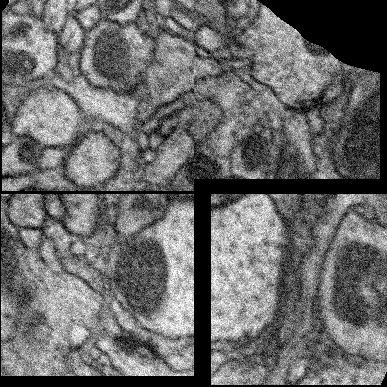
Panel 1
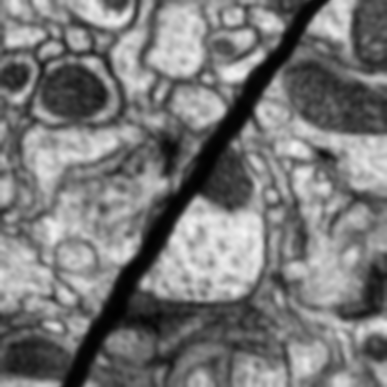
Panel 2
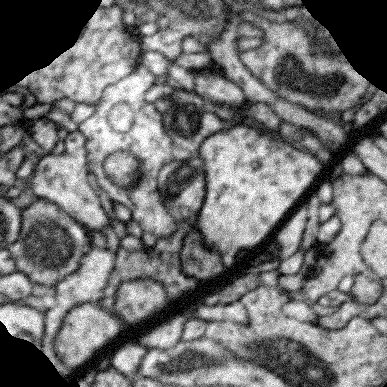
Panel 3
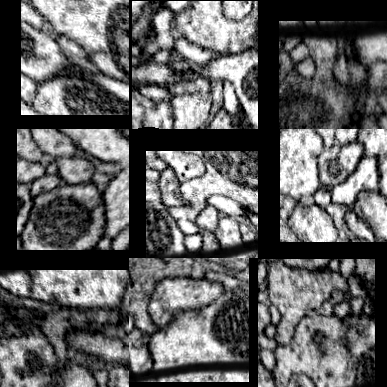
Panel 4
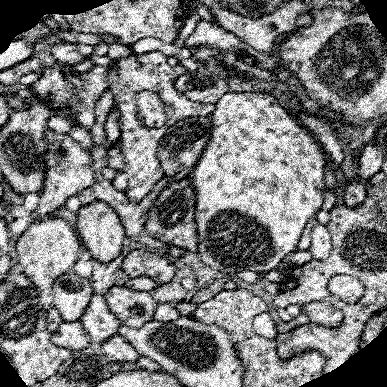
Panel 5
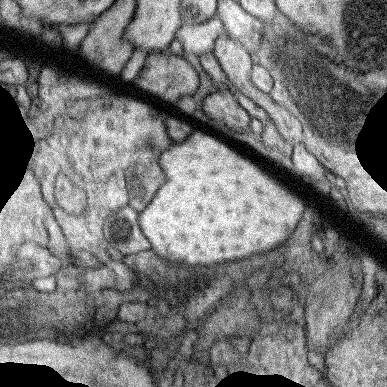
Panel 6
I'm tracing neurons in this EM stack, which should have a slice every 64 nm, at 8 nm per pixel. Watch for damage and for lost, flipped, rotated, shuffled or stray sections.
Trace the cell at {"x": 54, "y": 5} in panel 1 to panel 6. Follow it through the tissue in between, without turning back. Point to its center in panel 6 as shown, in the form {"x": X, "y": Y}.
{"x": 11, "y": 17}

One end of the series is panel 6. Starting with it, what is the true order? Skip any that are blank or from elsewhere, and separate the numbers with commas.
6, 2, 4, 3, 1, 5

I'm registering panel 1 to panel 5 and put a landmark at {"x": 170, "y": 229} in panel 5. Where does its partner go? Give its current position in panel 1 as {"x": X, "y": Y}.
{"x": 129, "y": 213}

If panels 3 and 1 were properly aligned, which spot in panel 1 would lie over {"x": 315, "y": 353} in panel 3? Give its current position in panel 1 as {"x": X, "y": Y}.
{"x": 43, "y": 347}

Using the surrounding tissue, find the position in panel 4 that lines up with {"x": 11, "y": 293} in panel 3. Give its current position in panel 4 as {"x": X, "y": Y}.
{"x": 79, "y": 162}

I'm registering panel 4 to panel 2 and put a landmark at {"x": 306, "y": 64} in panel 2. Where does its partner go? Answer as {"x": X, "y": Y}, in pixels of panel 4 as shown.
{"x": 68, "y": 70}

